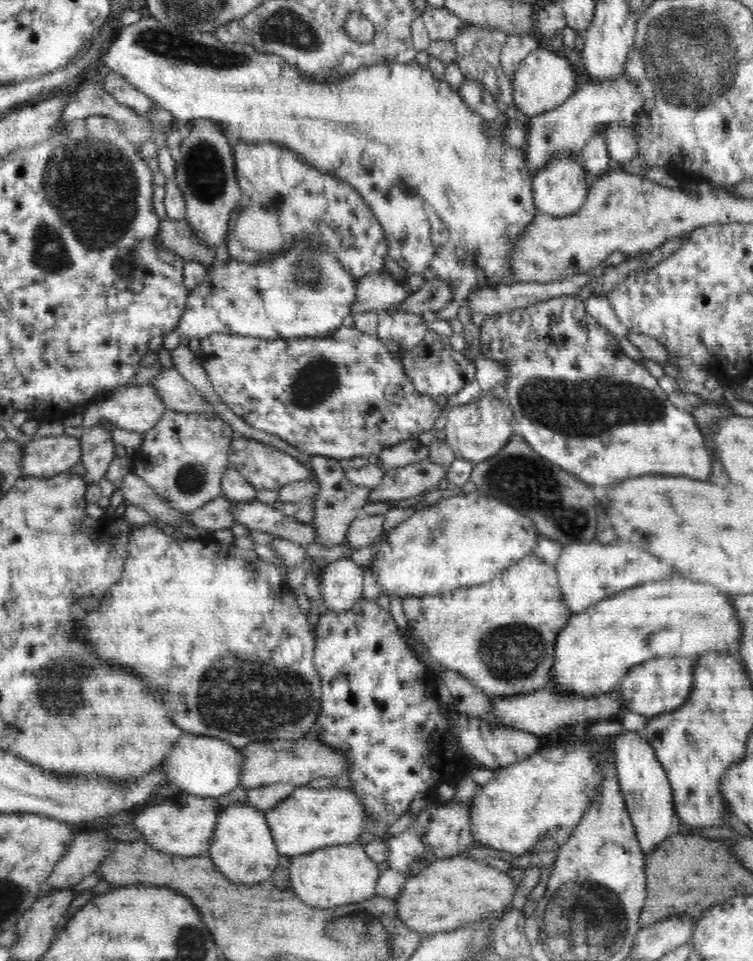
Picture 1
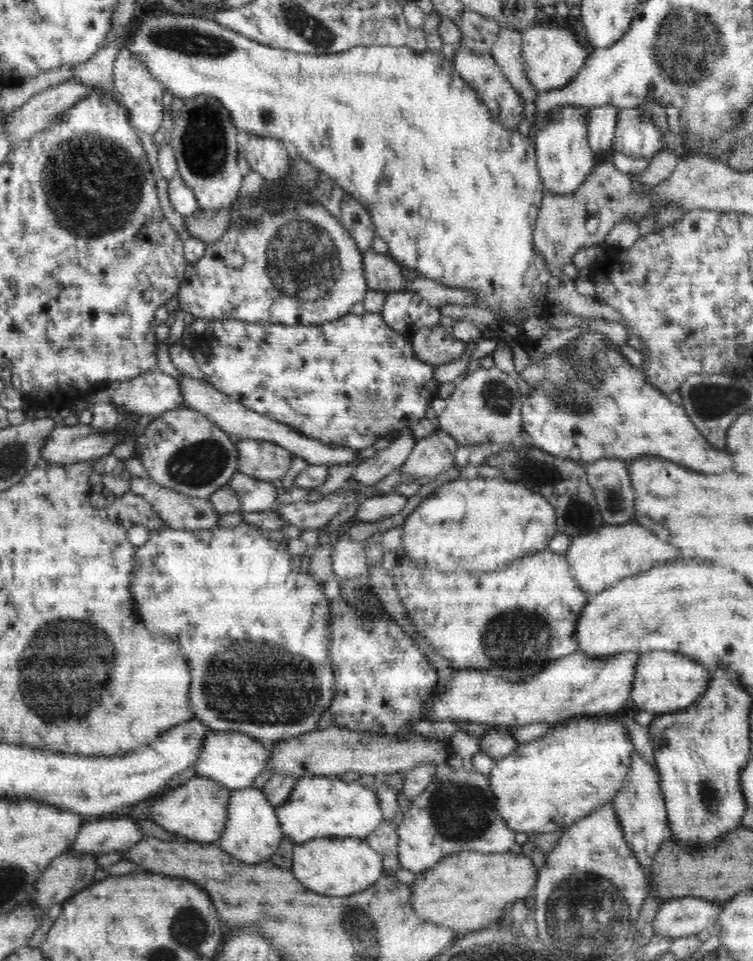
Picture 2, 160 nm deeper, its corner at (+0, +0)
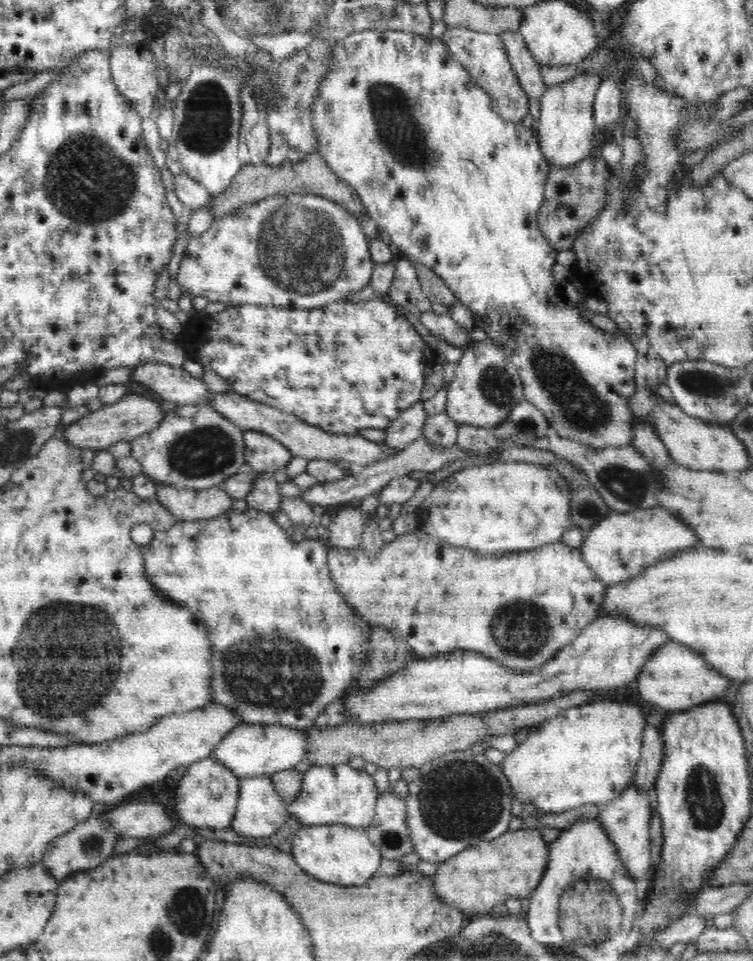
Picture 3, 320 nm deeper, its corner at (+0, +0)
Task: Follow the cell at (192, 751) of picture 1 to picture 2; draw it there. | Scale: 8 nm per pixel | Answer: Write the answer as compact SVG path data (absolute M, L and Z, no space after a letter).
M208 732L202 742L198 761L194 764L196 775L208 777L230 790L251 787L254 778L268 768L268 758L273 754L274 745L240 732Z

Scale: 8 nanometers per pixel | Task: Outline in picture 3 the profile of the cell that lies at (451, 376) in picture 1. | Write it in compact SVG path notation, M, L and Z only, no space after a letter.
M432 310L424 311L420 315L420 320L430 332L455 347L464 348L470 340L466 329L458 325L449 313L437 314Z

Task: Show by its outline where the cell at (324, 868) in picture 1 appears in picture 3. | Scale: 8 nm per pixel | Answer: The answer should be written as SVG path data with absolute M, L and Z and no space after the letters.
M310 825L302 826L293 834L291 852L298 866L316 877L320 881L342 886L362 886L369 878L376 874L376 870L382 862L382 853L378 846L368 837L365 828L354 828L348 825Z

